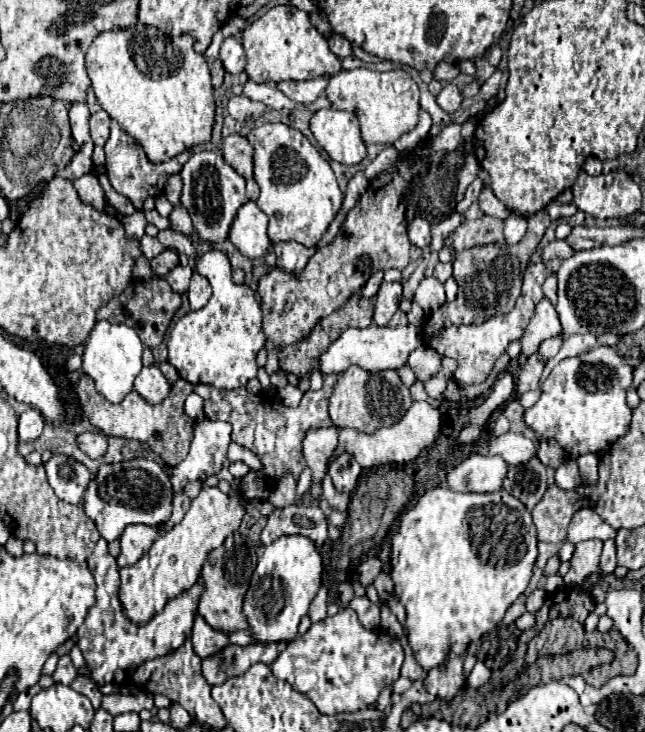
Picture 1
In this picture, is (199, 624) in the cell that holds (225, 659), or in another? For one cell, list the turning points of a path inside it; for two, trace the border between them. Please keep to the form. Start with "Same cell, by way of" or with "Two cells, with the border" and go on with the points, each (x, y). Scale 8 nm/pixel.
Two cells, with the border (202, 659), (217, 654), (218, 652), (220, 652), (220, 650), (223, 650), (229, 643)

